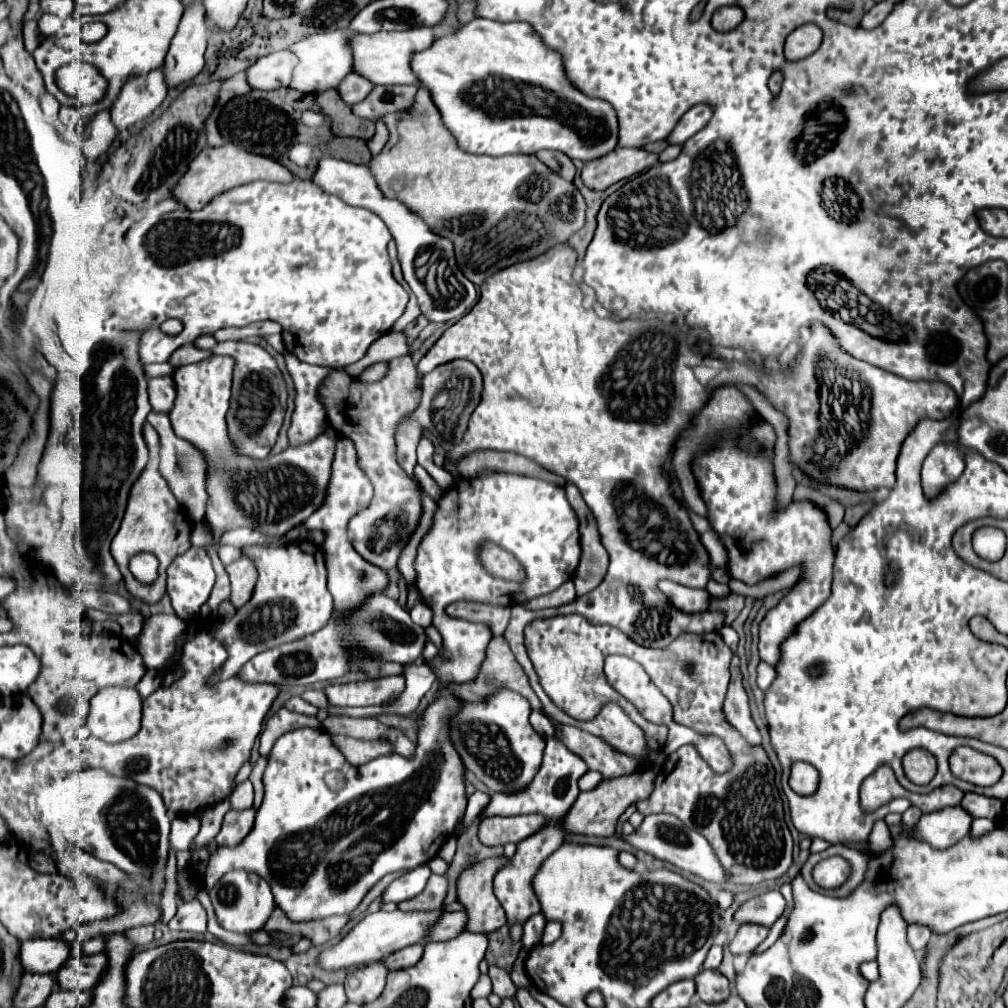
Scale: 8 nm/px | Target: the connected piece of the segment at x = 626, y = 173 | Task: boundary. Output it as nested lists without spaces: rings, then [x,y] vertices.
[[[617,149],[597,161],[589,161],[583,167],[583,183],[591,189],[607,189],[609,185],[639,175],[645,169],[659,163],[659,153],[645,149]]]

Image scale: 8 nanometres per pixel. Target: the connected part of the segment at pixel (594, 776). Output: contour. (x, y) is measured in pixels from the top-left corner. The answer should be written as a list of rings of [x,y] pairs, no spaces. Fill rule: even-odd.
[[[587,771],[587,773],[579,779],[579,789],[581,789],[581,791],[591,791],[591,789],[595,789],[595,787],[599,785],[601,779],[603,779],[601,773],[597,773],[597,771]]]

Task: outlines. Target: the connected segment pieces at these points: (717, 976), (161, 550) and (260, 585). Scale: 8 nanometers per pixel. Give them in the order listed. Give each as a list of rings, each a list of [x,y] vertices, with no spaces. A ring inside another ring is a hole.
[[[701,971],[695,977],[697,995],[705,1003],[719,1003],[729,997],[729,979],[723,977],[719,971]]]
[[[145,469],[141,473],[141,477],[137,479],[137,483],[131,487],[129,503],[127,503],[127,511],[125,511],[121,529],[117,531],[117,535],[111,541],[111,555],[115,557],[115,563],[119,565],[119,571],[123,573],[123,581],[125,581],[127,591],[135,599],[139,599],[143,603],[159,603],[163,599],[163,595],[165,595],[165,569],[167,569],[167,565],[171,565],[173,557],[185,553],[191,547],[189,535],[191,535],[191,521],[185,515],[183,507],[177,503],[177,499],[169,491],[169,487],[163,481],[163,477],[159,475],[159,471]],[[141,551],[155,553],[159,559],[159,577],[153,585],[141,585],[139,581],[135,581],[131,577],[131,573],[127,569],[129,559]]]
[[[305,539],[281,547],[251,545],[251,561],[259,573],[253,597],[237,609],[233,619],[215,621],[207,627],[207,631],[219,637],[229,651],[229,659],[217,675],[219,679],[235,675],[251,657],[267,649],[319,631],[333,611],[331,593],[327,591],[325,557],[320,545]]]

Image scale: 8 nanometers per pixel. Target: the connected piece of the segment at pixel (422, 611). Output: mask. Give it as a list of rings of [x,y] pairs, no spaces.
[[[417,603],[413,609],[411,609],[411,619],[417,623],[417,625],[431,625],[431,609],[423,603]]]

